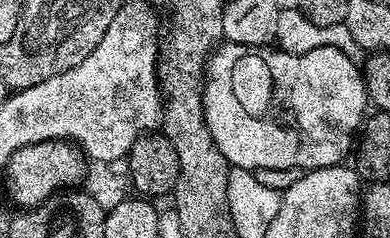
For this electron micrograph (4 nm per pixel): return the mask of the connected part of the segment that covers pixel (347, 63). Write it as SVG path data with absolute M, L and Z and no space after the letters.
M222 41L205 65L207 128L230 167L239 170L301 168L307 171L342 165L354 149L355 135L362 129L367 117L365 106L369 105L358 63L334 46L292 54L272 45L248 46Z

